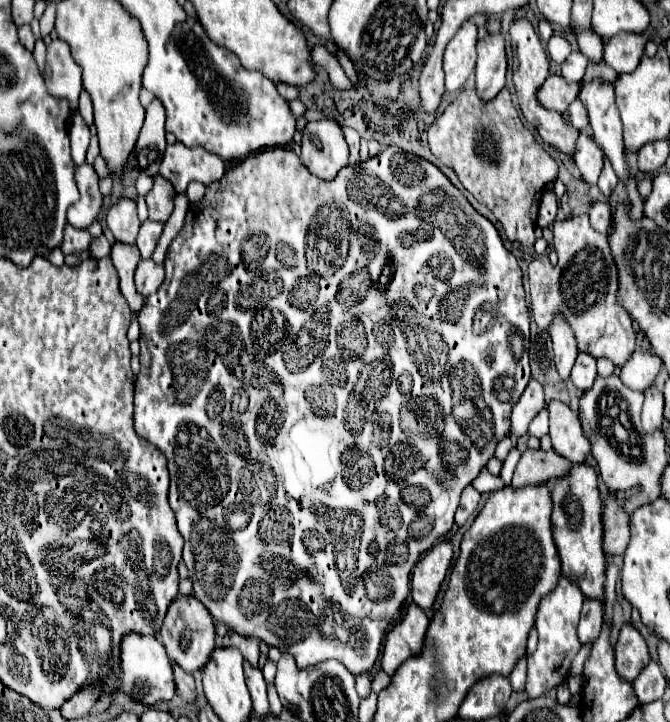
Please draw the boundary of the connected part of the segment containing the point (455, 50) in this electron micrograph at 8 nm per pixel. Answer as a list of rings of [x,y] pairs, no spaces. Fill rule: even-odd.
[[[465,22],[447,44],[445,50],[447,58],[443,58],[447,92],[459,92],[465,86],[469,74],[475,68],[477,58],[475,44],[477,44],[477,26],[471,22]]]

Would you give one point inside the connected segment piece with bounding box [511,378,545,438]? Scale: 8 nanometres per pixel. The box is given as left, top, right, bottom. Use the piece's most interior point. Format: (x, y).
(531, 401)

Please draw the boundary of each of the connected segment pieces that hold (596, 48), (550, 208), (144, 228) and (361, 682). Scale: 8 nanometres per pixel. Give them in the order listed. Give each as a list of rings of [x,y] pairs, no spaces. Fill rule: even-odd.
[[[593,28],[577,30],[575,38],[579,50],[589,58],[589,62],[603,62],[603,38],[599,38],[599,34],[593,32]]]
[[[545,190],[541,196],[541,206],[539,206],[539,218],[537,218],[537,226],[545,228],[549,224],[555,222],[557,216],[557,196],[553,190]]]
[[[145,220],[139,228],[139,236],[137,236],[137,248],[141,250],[141,258],[151,258],[159,236],[163,232],[163,224],[153,222],[153,220]]]
[[[369,674],[357,676],[355,682],[357,682],[357,694],[359,694],[361,698],[367,698],[369,692],[371,692],[371,676],[369,676]]]

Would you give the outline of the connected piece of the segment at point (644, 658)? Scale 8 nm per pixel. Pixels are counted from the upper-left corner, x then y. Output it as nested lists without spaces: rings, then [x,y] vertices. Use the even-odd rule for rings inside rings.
[[[625,624],[621,628],[619,640],[615,644],[615,668],[619,676],[627,682],[633,682],[643,666],[649,662],[649,650],[639,634],[639,630],[631,624]]]

